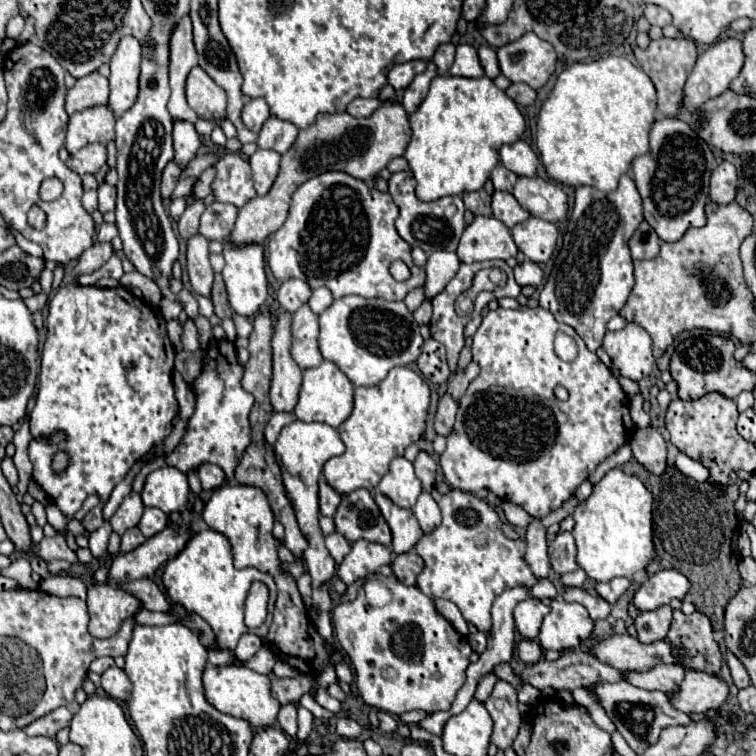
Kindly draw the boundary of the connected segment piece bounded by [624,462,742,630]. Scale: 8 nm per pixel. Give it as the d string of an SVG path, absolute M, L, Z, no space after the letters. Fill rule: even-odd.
M636 462L624 464L624 472L638 476L654 494L652 520L656 556L648 566L648 574L652 576L658 570L672 568L688 576L692 584L688 600L696 606L698 612L704 612L710 618L714 630L720 630L724 624L724 608L742 586L742 578L738 574L740 522L734 510L734 502L738 500L738 486L730 482L724 496L720 496L710 484L700 484L692 478L686 478L672 464L664 476L652 476Z

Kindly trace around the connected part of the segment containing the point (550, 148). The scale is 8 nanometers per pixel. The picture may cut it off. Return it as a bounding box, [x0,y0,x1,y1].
[536,56,656,192]

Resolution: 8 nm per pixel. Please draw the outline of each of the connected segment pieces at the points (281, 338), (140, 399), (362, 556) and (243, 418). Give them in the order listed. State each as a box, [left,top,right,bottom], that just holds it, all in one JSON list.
[[270,312,302,412],[28,284,178,532],[336,540,392,584],[164,338,254,482]]

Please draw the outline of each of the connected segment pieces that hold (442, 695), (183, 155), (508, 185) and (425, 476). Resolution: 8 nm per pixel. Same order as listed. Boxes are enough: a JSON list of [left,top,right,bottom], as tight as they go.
[[332,576,472,714],[172,118,200,168],[492,164,518,192],[414,450,438,492]]

